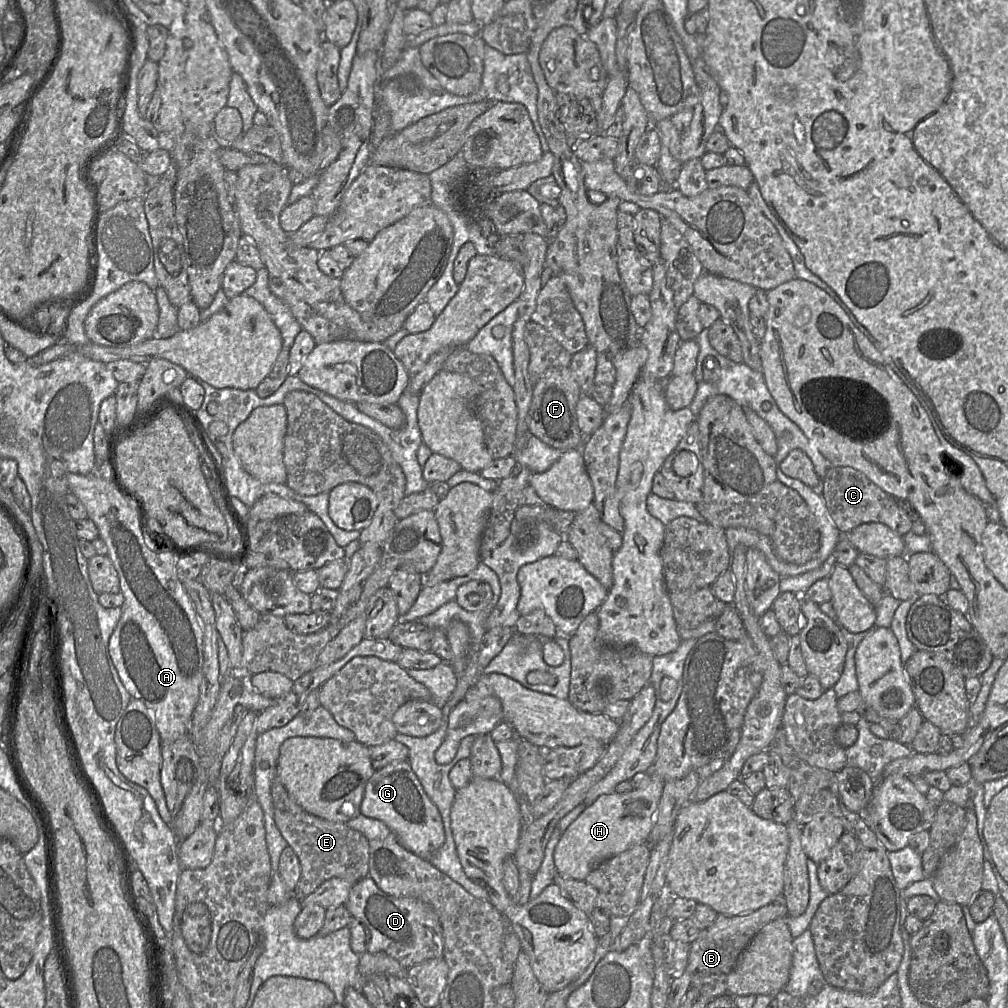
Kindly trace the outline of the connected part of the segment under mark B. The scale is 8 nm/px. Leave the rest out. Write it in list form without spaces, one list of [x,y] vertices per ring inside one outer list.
[[[783,897],[778,898],[776,901],[750,913],[742,914],[738,916],[727,916],[723,914],[718,914],[714,923],[703,930],[698,938],[691,943],[690,951],[688,956],[688,965],[686,971],[691,977],[690,987],[698,989],[701,994],[712,1001],[715,998],[725,995],[727,993],[726,979],[727,976],[732,972],[737,963],[738,957],[744,951],[744,949],[749,945],[751,940],[755,935],[768,923],[780,919],[786,918],[788,916],[788,909]]]

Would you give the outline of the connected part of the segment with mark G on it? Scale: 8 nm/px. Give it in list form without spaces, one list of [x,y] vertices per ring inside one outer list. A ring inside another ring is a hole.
[[[408,760],[392,762],[375,770],[365,787],[360,812],[384,822],[405,849],[422,859],[429,860],[445,842],[441,814],[425,793]]]

